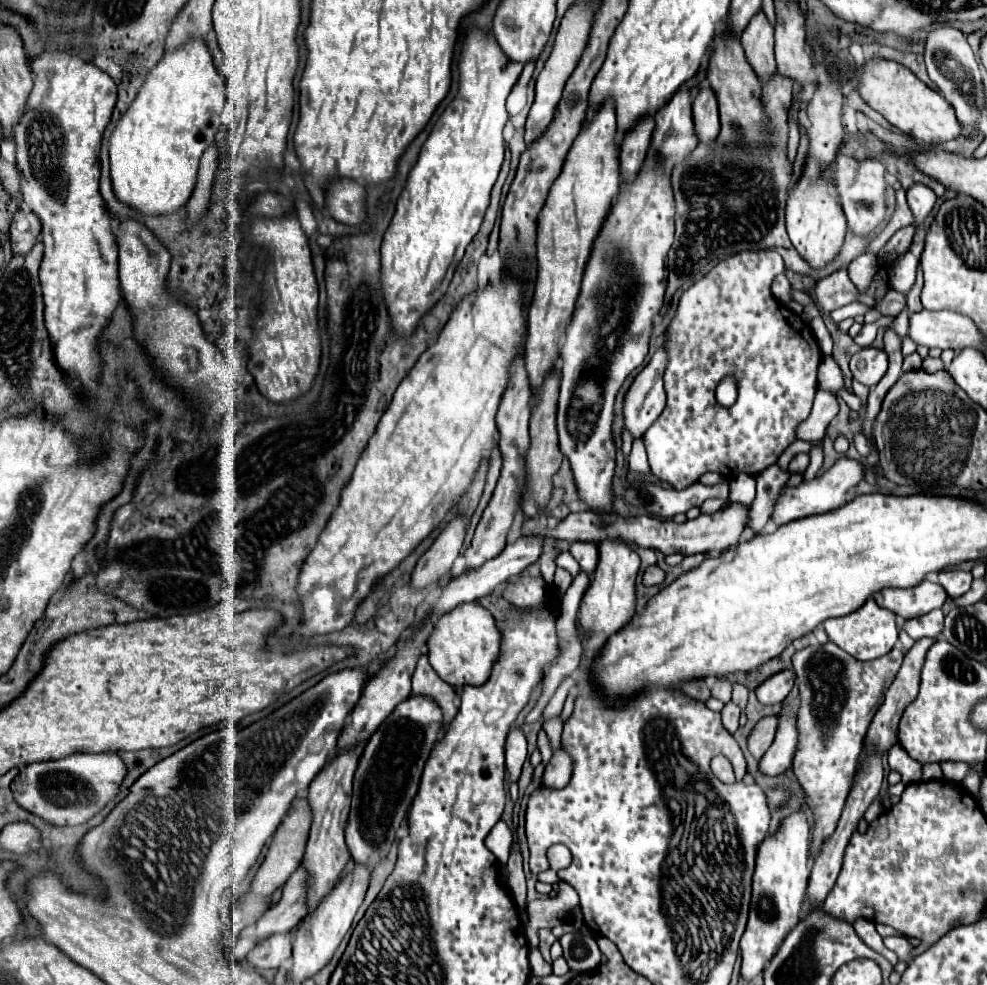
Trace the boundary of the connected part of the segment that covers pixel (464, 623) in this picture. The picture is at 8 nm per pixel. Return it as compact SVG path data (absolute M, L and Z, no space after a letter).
M465 602L457 608L443 614L435 624L433 632L427 640L427 656L433 670L453 688L463 686L481 686L487 682L491 668L499 656L501 632L495 626L495 620L489 610L485 610L479 602Z

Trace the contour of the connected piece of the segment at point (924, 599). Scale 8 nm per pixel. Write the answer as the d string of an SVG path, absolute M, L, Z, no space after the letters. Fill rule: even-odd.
M923 580L917 588L885 588L879 594L875 594L875 600L881 608L887 608L895 612L901 618L917 618L921 614L927 614L935 608L941 608L947 600L947 594L939 584L933 584L929 580Z

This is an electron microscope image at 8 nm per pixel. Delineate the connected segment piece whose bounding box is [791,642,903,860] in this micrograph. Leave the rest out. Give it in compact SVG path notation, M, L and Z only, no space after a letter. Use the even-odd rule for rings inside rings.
M837 644L807 646L791 658L795 676L799 680L801 708L797 712L797 752L793 758L793 772L805 790L807 804L813 812L813 842L809 856L815 860L821 854L825 840L835 832L845 798L857 770L857 758L863 750L867 728L883 702L883 694L901 668L903 652L893 648L881 658L861 662L845 654ZM841 690L841 710L839 710Z

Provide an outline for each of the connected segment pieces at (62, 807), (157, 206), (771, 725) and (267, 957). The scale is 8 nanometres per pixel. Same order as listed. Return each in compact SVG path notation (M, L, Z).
M71 754L59 760L35 762L13 780L13 796L21 808L53 826L79 826L99 814L119 792L127 776L125 762L113 754Z
M189 40L181 48L165 52L161 60L149 70L135 100L119 118L109 138L109 160L113 190L119 200L145 214L171 214L189 200L199 160L205 148L215 140L215 130L221 126L221 112L225 106L225 80L215 70L209 48L203 40Z
M765 716L755 724L753 732L747 738L749 752L753 754L755 760L759 760L767 752L767 748L775 740L775 734L777 734L777 716Z
M273 934L259 940L255 948L247 954L247 960L257 968L279 968L283 960L291 958L291 934Z

